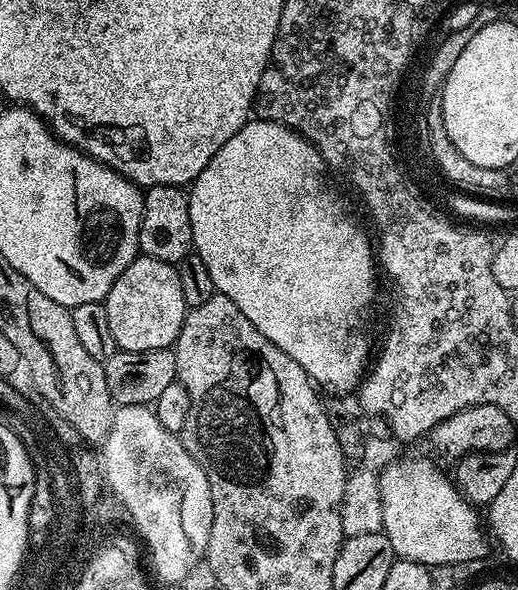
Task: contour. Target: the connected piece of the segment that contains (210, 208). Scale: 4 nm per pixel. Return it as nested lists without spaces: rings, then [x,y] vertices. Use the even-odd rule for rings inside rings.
[[[255,117],[246,122],[244,128],[240,128],[240,132],[236,132],[236,136],[232,136],[232,140],[228,140],[228,144],[224,144],[224,148],[220,148],[220,152],[216,152],[212,160],[208,160],[208,168],[204,168],[204,172],[200,172],[198,179],[189,187],[193,253],[204,260],[209,274],[212,275],[215,291],[228,296],[228,300],[232,300],[232,304],[236,304],[236,308],[240,308],[240,312],[244,312],[244,316],[248,316],[248,320],[252,320],[252,324],[256,324],[256,328],[260,328],[260,332],[264,332],[264,336],[268,336],[268,340],[272,340],[272,344],[280,348],[280,352],[292,356],[292,360],[296,360],[296,364],[304,368],[311,382],[319,387],[327,386],[328,389],[335,390],[338,393],[335,395],[346,396],[342,394],[348,393],[350,389],[351,393],[361,383],[372,358],[370,342],[366,339],[365,332],[350,330],[350,326],[356,325],[366,306],[373,304],[374,297],[378,294],[380,270],[376,265],[376,246],[371,235],[370,238],[366,235],[365,228],[350,215],[345,200],[326,183],[326,174],[328,175],[328,167],[322,159],[322,153],[297,130],[279,122],[269,122],[267,118]]]

